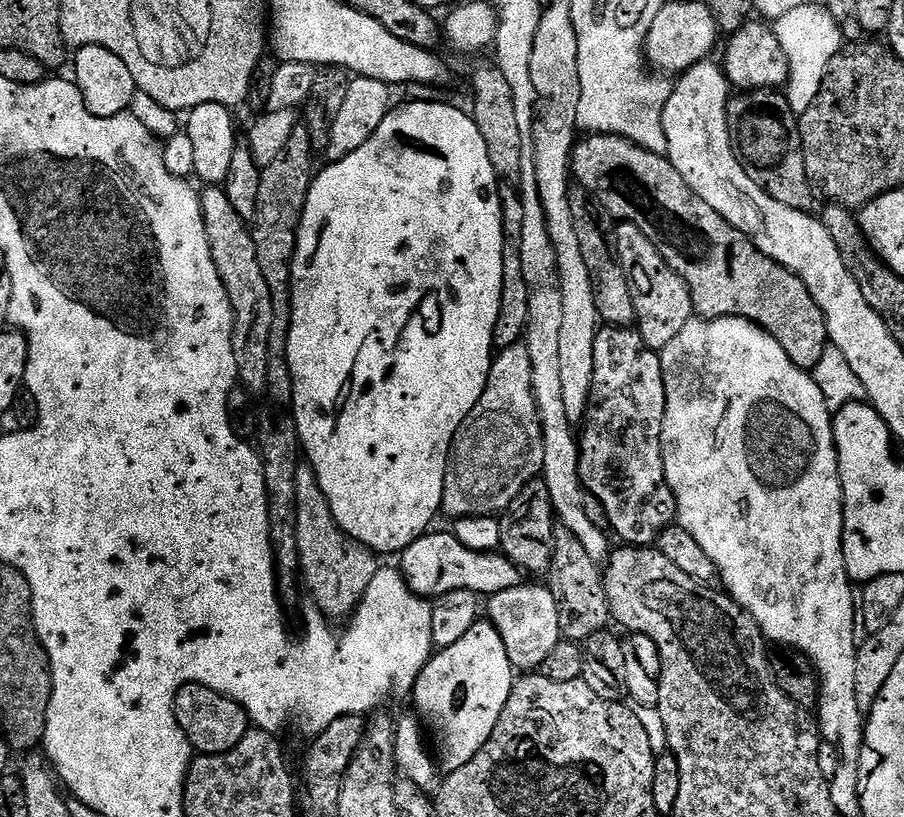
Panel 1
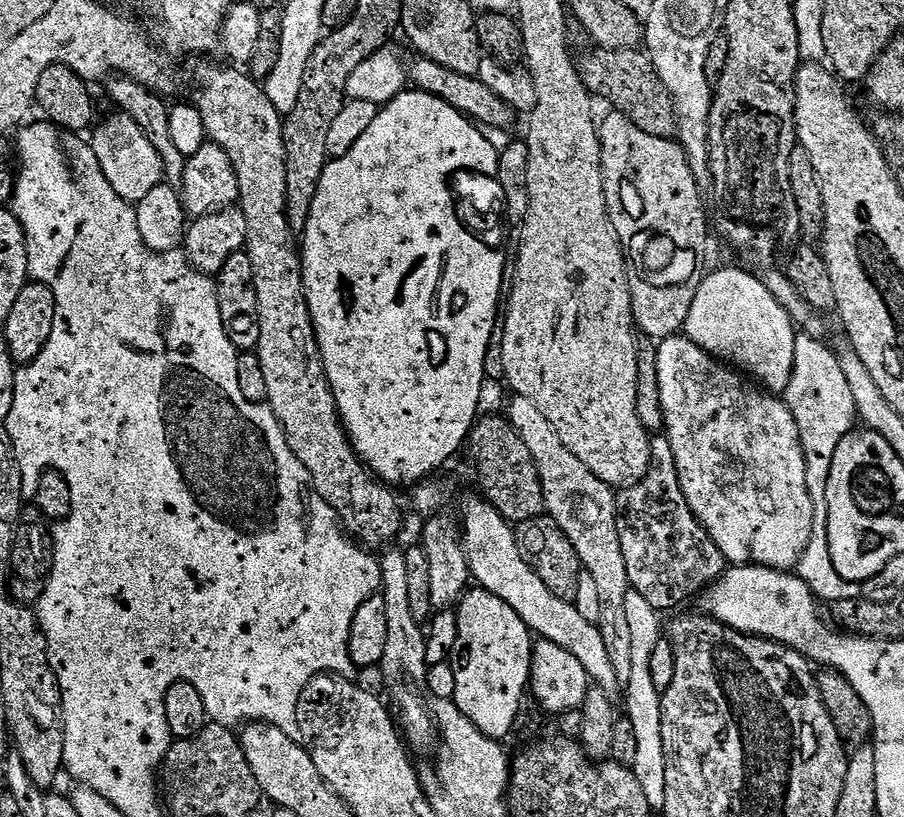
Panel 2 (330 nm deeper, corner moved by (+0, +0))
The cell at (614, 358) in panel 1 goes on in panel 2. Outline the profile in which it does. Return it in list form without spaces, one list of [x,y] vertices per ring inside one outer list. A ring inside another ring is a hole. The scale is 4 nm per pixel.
[[[656,434],[651,437],[652,464],[648,473],[631,486],[619,489],[616,497],[616,521],[618,538],[622,542],[622,558],[626,558],[626,574],[631,591],[642,594],[650,606],[658,610],[676,608],[683,600],[699,597],[726,570],[722,550],[718,550],[710,534],[696,521],[678,482],[678,466],[674,462],[674,450],[667,435]]]

